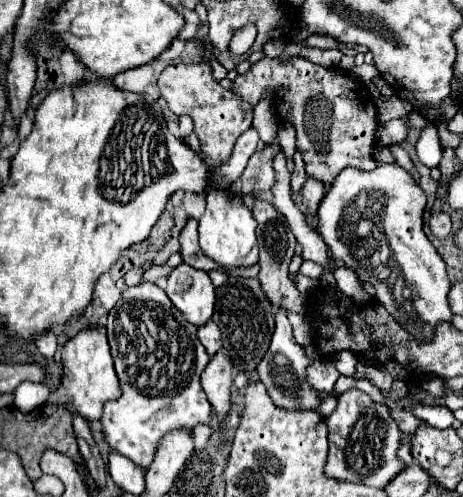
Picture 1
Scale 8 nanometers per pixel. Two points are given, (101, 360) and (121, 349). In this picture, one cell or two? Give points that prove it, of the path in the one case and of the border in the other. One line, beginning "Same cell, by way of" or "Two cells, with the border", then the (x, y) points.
Two cells, with the border (100, 422), (106, 402), (118, 399), (122, 395), (105, 327)

